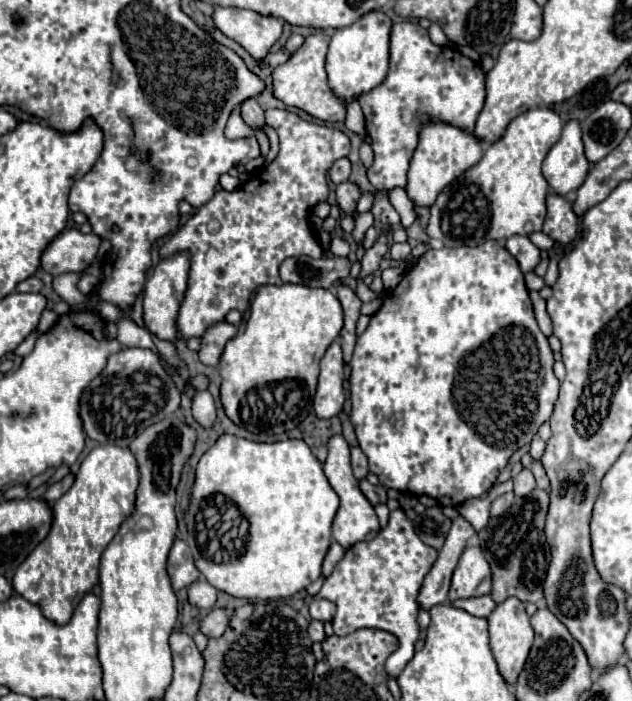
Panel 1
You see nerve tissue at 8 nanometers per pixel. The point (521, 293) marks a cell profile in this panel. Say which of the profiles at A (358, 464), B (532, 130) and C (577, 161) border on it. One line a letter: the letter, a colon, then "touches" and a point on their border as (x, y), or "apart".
A: touches (365, 456)
B: touches (472, 246)
C: apart

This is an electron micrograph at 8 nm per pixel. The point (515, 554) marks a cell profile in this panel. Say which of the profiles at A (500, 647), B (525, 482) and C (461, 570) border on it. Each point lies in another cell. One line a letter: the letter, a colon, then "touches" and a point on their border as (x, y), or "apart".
A: touches (512, 596)
B: touches (526, 495)
C: touches (489, 565)

